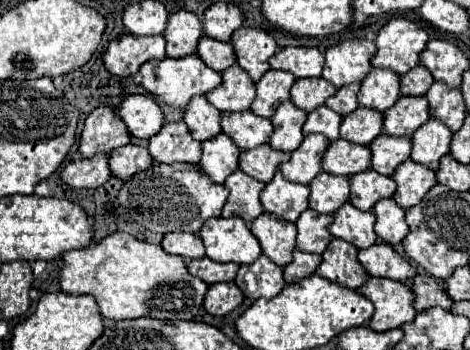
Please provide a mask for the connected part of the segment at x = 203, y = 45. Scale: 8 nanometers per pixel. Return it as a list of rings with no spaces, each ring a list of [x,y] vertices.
[[[210,37],[200,39],[198,55],[206,65],[210,65],[210,69],[220,71],[220,73],[236,63],[234,47],[230,43],[220,43],[220,41],[210,39]]]

